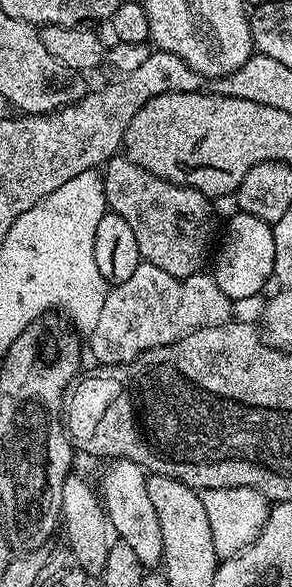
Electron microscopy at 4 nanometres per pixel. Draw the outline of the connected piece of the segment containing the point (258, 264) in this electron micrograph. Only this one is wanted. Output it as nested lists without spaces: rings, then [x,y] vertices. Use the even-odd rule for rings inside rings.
[[[238,212],[228,219],[224,226],[225,235],[221,238],[217,259],[213,262],[211,277],[215,279],[217,287],[225,293],[226,298],[253,298],[273,278],[275,240],[272,225],[250,214]]]

